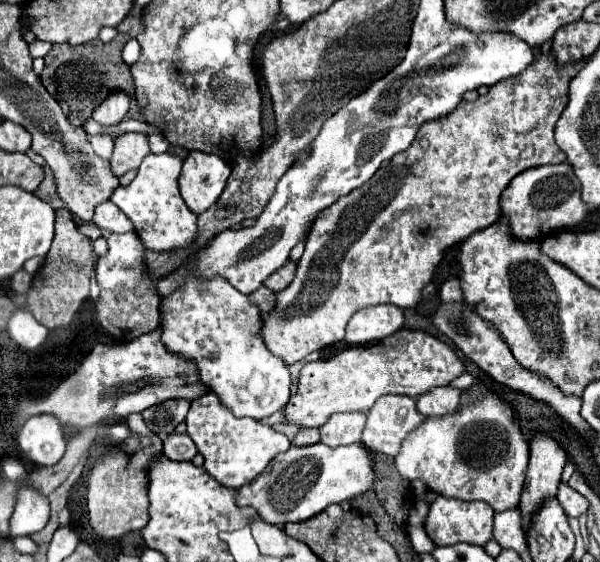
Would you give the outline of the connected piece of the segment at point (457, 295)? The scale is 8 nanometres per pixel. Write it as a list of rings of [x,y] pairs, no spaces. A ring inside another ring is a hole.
[[[448,278],[442,284],[442,294],[440,294],[442,302],[460,302],[462,300],[462,290],[460,290],[460,282],[458,278]]]

